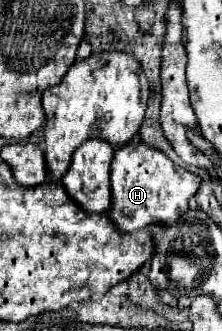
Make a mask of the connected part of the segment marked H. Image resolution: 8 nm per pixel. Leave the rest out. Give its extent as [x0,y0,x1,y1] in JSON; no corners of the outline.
[111,144,201,230]

